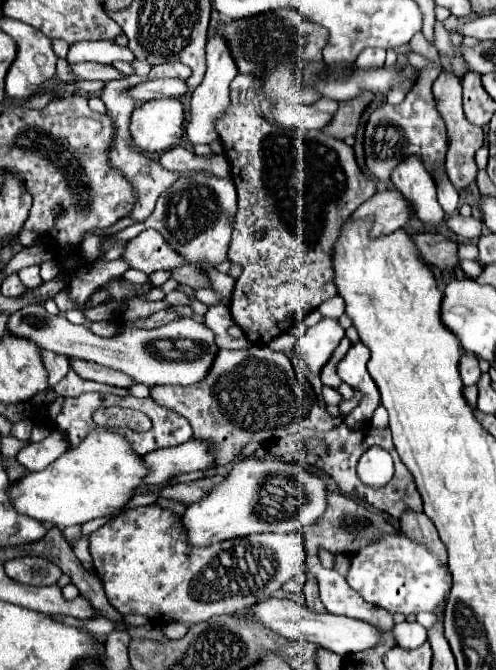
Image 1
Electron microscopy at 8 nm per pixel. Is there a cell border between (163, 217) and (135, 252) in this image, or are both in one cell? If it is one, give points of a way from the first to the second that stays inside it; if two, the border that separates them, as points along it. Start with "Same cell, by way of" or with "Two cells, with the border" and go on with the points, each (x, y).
Two cells, with the border (128, 241), (133, 240), (146, 230), (157, 230), (164, 237), (164, 240), (189, 262), (189, 265)

